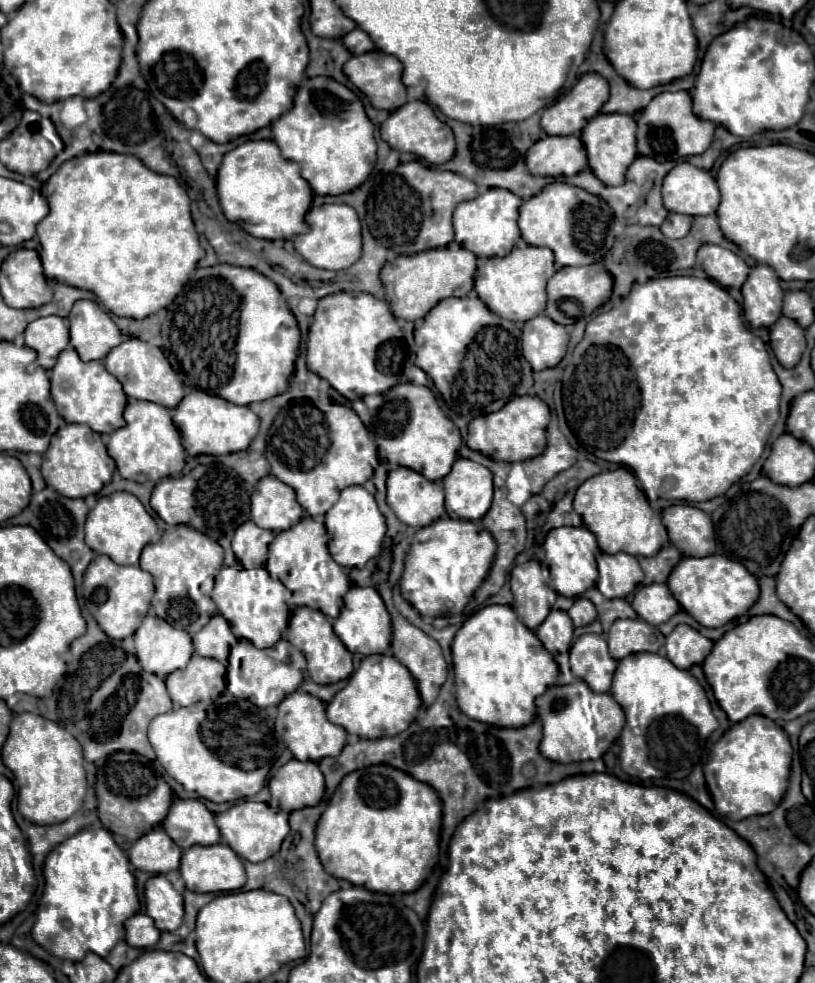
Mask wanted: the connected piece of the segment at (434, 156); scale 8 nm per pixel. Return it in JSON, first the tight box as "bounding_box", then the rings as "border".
{"bounding_box":[379,100,455,164],"border":[[[421,100],[407,102],[405,106],[391,112],[389,118],[381,124],[379,132],[381,132],[381,138],[393,150],[417,154],[419,158],[423,158],[429,164],[445,164],[455,152],[455,140],[453,140],[451,128],[435,116],[433,108],[427,102],[421,102]]]}

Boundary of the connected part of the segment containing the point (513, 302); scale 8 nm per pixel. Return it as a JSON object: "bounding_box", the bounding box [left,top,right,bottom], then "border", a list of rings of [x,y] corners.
{"bounding_box":[475,246,555,322],"border":[[[527,246],[513,248],[507,256],[487,258],[477,266],[475,274],[475,292],[489,306],[489,310],[511,322],[527,322],[537,314],[545,312],[547,292],[545,284],[555,274],[553,252],[549,248]]]}

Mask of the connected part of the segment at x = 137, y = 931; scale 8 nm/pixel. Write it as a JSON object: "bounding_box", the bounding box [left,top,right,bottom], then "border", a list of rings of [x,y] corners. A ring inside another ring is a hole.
{"bounding_box":[125,914,159,948],"border":[[[133,914],[125,922],[125,942],[133,948],[151,948],[159,940],[159,930],[147,914]]]}

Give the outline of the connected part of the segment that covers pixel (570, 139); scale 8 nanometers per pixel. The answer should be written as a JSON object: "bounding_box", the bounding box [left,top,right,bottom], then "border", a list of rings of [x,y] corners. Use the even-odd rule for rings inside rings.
{"bounding_box":[525,136,587,176],"border":[[[545,136],[529,148],[525,164],[533,176],[575,176],[587,166],[587,154],[579,136]]]}

